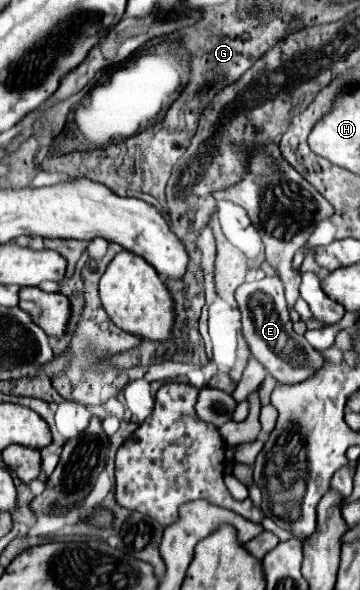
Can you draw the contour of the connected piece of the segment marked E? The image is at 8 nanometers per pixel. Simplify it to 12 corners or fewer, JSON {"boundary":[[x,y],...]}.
{"boundary":[[280,278],[242,284],[236,302],[252,356],[278,384],[320,370],[292,330]]}

